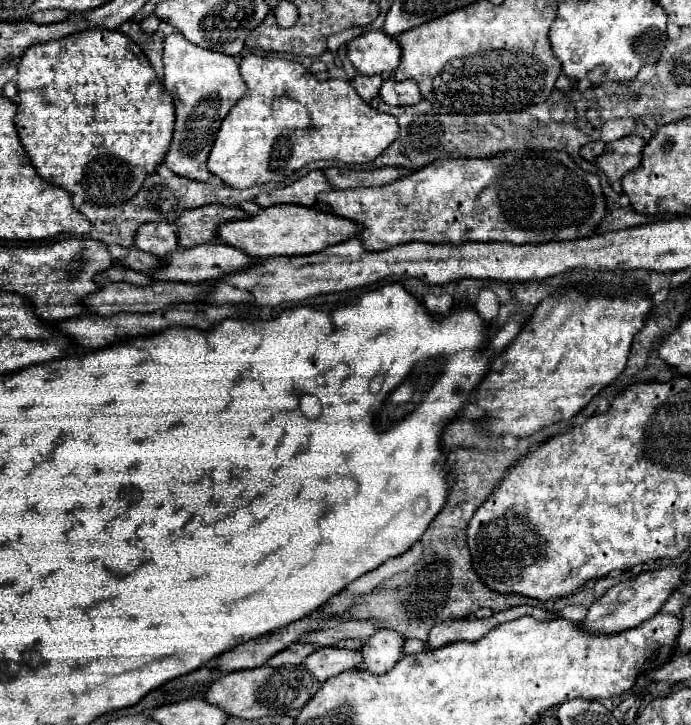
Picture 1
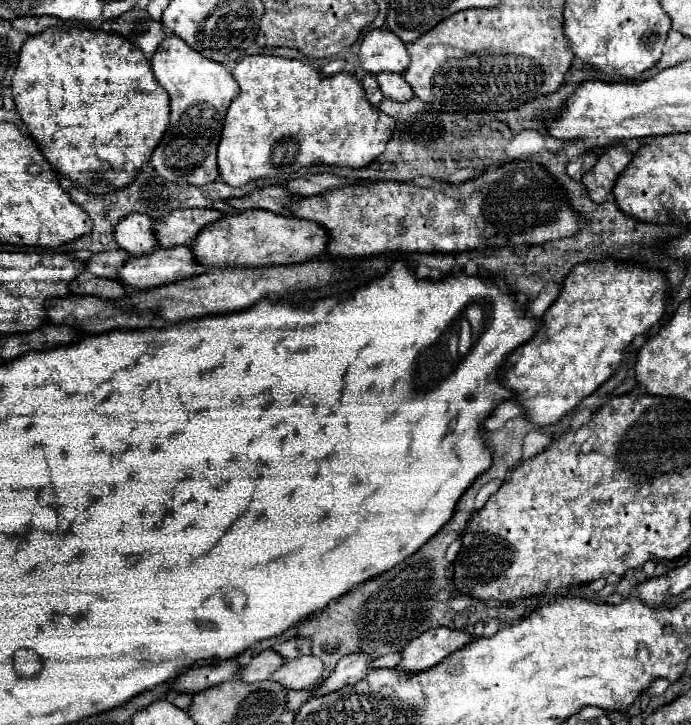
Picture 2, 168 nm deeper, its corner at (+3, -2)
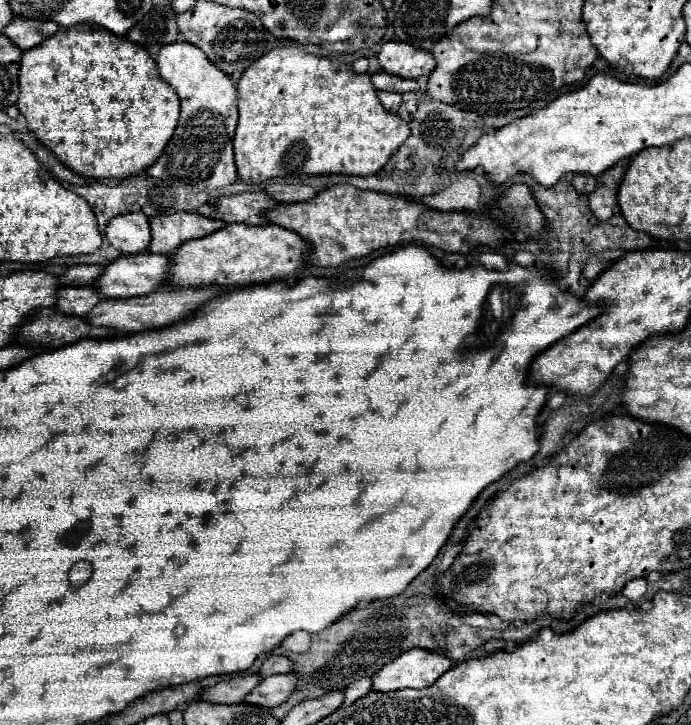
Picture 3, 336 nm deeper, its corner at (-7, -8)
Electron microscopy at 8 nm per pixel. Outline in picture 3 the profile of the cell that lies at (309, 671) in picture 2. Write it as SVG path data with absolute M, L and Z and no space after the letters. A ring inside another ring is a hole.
M295 673L269 675L247 695L245 703L255 703L255 705L263 705L263 707L277 707L291 697L291 693L297 689L297 681L299 681L299 677Z

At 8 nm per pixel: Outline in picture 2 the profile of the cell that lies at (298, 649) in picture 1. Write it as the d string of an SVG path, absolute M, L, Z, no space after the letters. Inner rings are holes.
M267 649L267 651L263 651L263 653L255 655L245 667L241 667L239 673L237 673L237 677L239 677L241 681L245 681L245 683L265 681L265 679L269 679L269 675L271 675L277 667L281 667L283 663L285 663L285 661L281 659L279 653Z

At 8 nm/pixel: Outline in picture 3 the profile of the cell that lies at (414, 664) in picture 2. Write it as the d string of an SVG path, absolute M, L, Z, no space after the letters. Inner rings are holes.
M409 649L395 661L387 663L375 677L375 691L397 689L425 689L433 685L447 669L453 667L453 659L429 649Z

